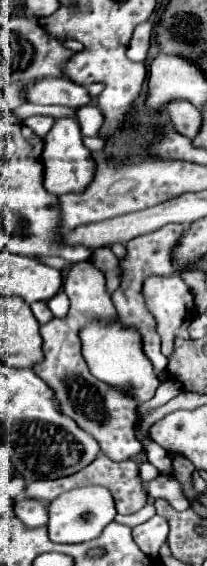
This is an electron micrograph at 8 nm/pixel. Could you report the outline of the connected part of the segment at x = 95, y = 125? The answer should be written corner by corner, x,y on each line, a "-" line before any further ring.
96,105
80,107
76,111
76,119
78,119
80,127
82,127
82,133
88,135
88,137
96,137
100,127
102,127
102,121
104,121
104,117
102,117
102,113
100,113
100,109

